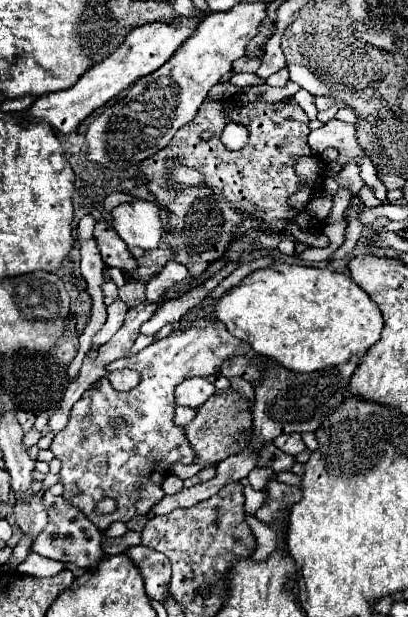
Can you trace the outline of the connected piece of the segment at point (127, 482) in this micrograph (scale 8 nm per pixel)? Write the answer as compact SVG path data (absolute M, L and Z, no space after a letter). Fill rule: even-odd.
M195 320L189 330L173 332L167 338L153 342L151 346L143 348L137 356L133 358L119 358L111 364L105 366L107 372L119 370L119 368L133 368L141 374L141 382L135 390L129 392L117 392L113 390L111 382L103 376L99 382L95 382L85 394L81 396L79 402L73 404L69 412L69 422L67 426L55 436L51 452L55 458L61 460L61 482L65 486L63 498L77 506L101 532L105 532L113 522L129 522L133 516L147 514L155 502L159 502L165 492L161 490L161 482L165 476L169 476L169 468L175 462L181 464L191 464L195 460L195 452L185 440L183 428L173 424L173 410L175 410L175 386L187 378L195 376L211 376L217 374L223 360L231 356L247 356L251 352L251 346L247 342L241 342L239 338L231 336L227 328L219 320ZM103 498L113 498L117 502L115 512L111 514L101 514L97 512L97 502Z

